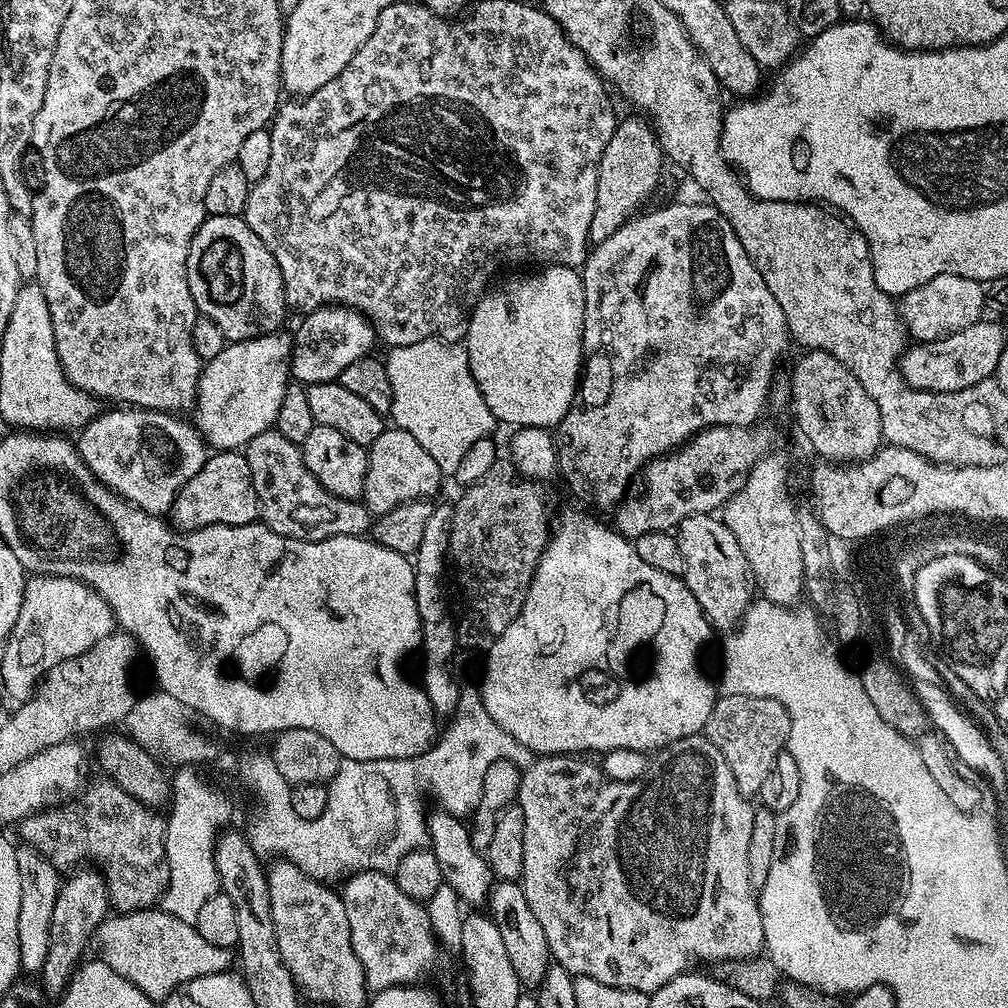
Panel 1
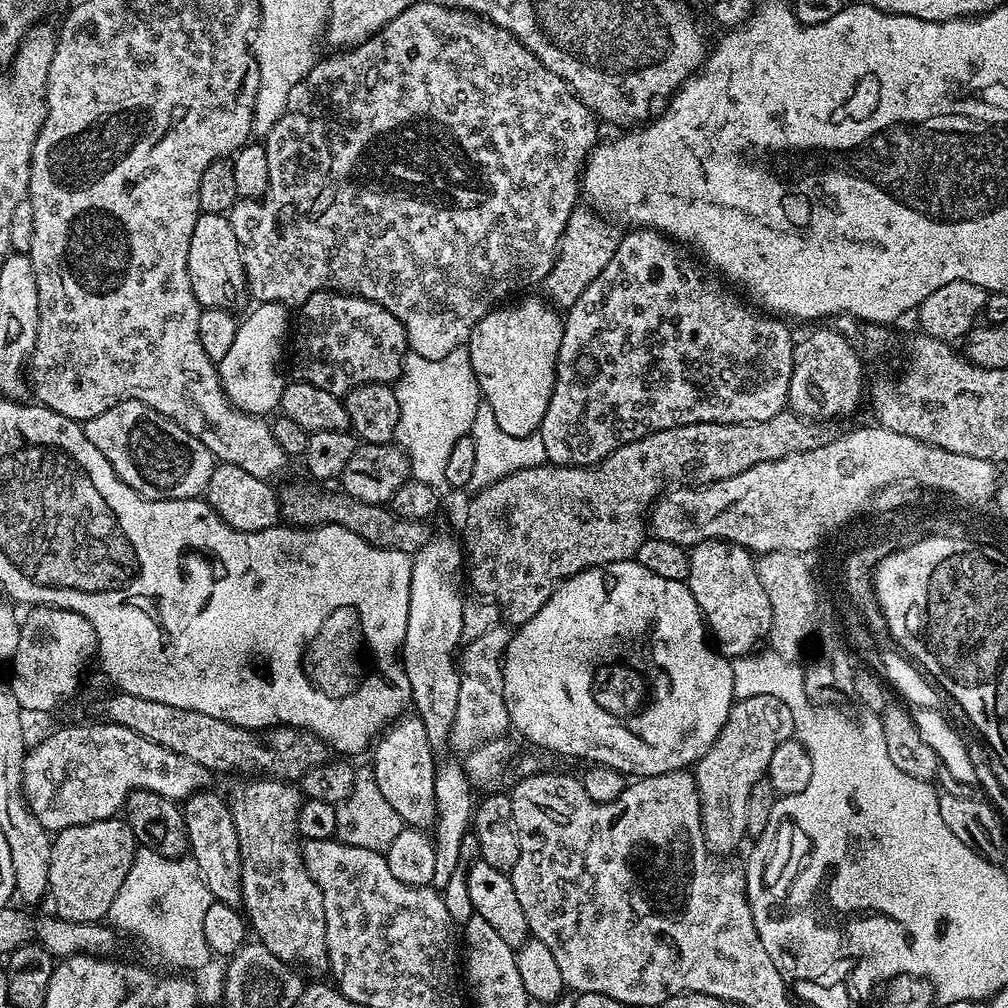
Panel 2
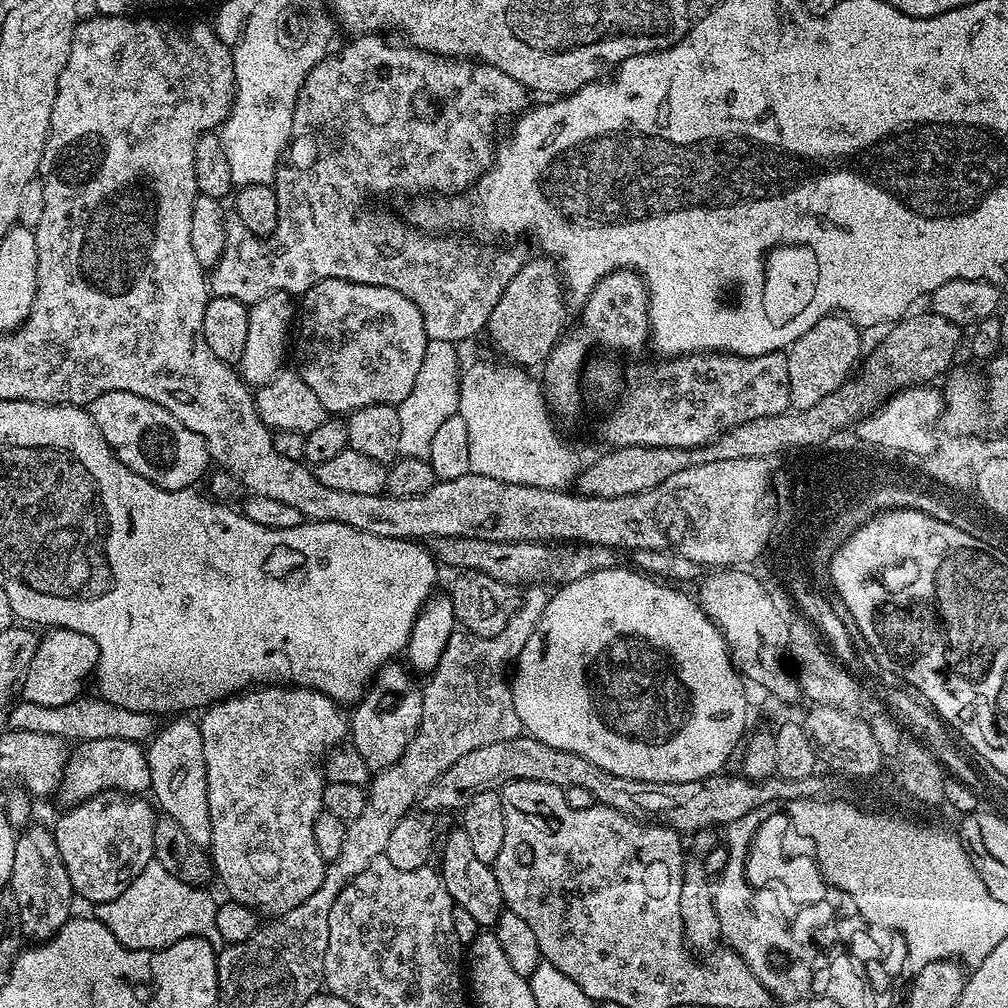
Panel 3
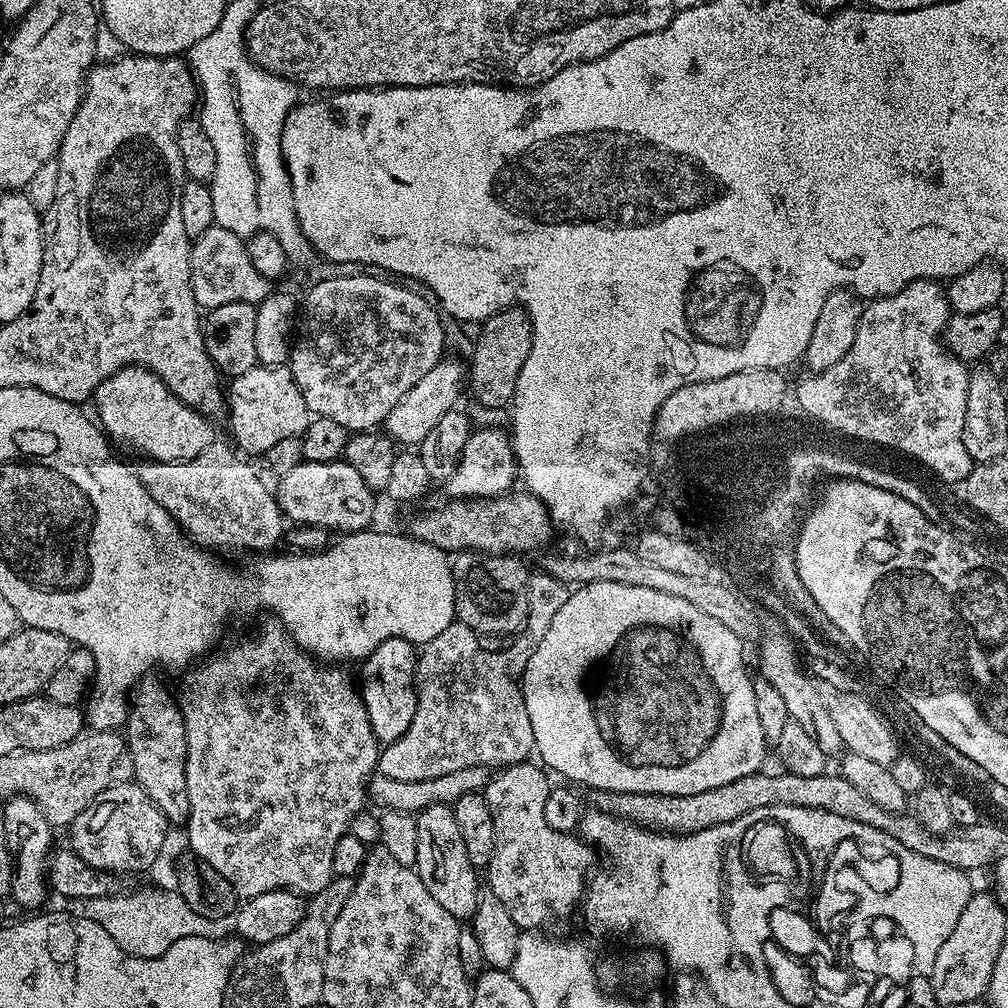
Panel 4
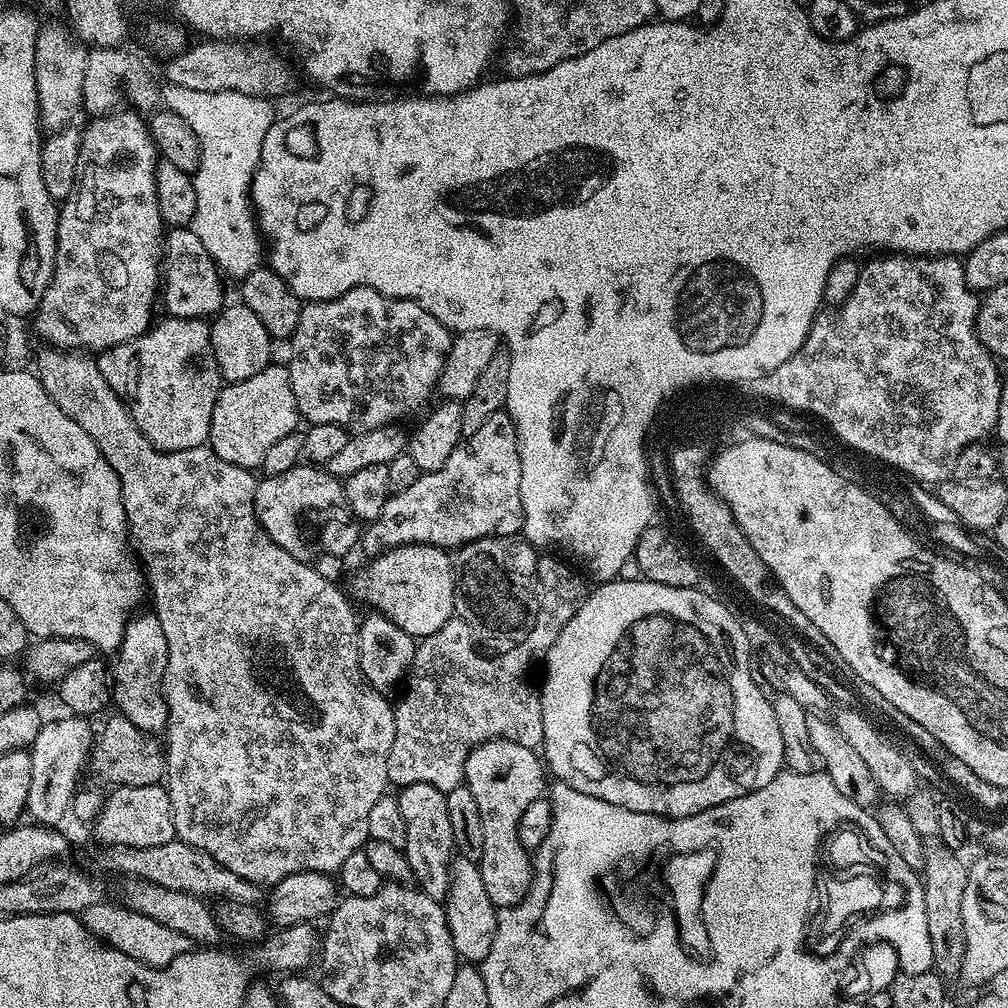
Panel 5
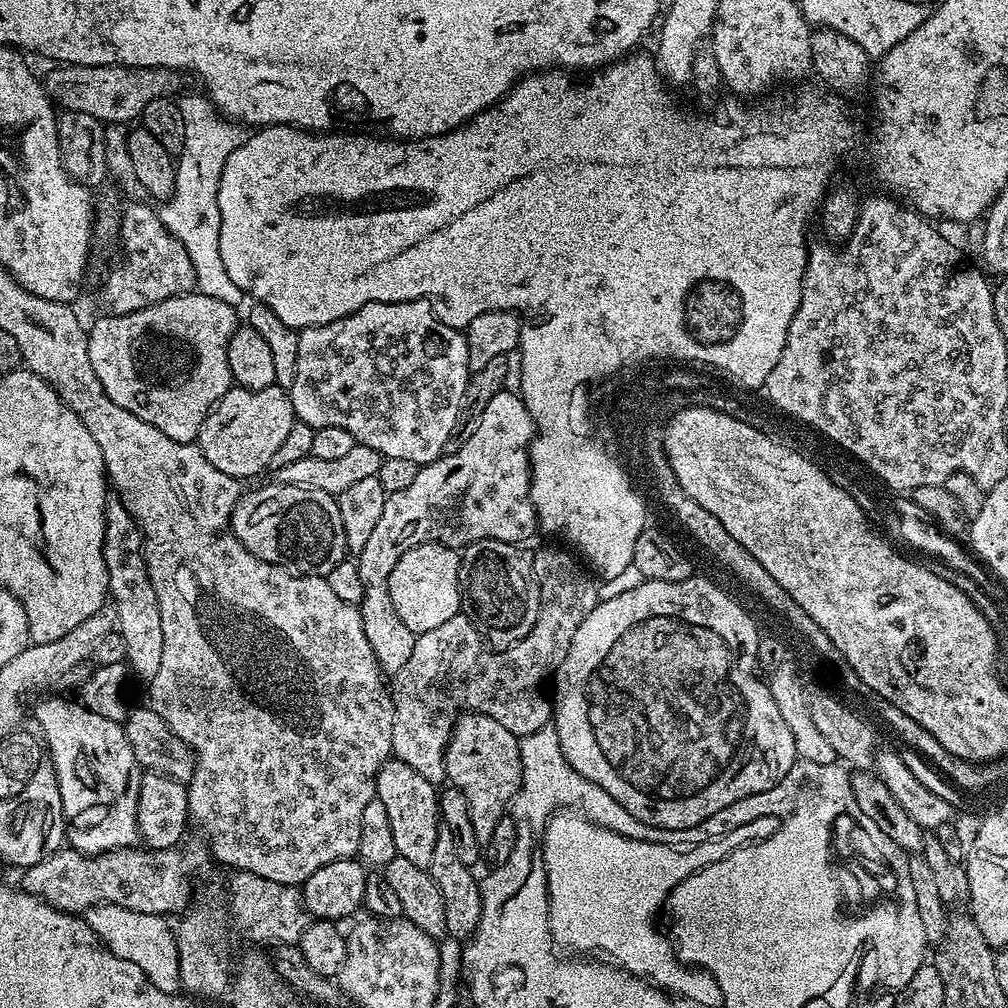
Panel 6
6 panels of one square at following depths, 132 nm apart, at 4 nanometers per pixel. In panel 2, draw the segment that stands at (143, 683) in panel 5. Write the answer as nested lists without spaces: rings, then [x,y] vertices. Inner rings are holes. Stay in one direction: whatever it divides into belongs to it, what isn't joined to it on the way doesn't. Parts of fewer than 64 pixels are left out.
[[[213,790],[195,792],[183,801],[184,821],[190,855],[198,862],[198,870],[210,890],[213,901],[231,908],[243,905],[242,882],[240,881],[240,847],[238,832],[234,830],[231,807]]]

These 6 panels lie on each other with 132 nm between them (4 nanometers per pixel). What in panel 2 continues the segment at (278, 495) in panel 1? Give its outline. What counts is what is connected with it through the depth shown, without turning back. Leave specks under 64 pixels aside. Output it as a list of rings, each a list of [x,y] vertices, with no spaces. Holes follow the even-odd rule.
[[[312,482],[307,483],[292,484],[285,492],[281,491],[279,493],[280,515],[289,525],[315,526],[318,524],[333,524],[334,526],[342,526],[346,530],[358,534],[358,538],[362,538],[374,546],[409,554],[421,550],[422,546],[425,546],[434,535],[433,529],[428,529],[429,525],[425,521],[402,518],[398,514],[394,514],[391,507],[355,500],[354,497],[343,490],[323,492],[320,489],[323,487],[317,486]]]

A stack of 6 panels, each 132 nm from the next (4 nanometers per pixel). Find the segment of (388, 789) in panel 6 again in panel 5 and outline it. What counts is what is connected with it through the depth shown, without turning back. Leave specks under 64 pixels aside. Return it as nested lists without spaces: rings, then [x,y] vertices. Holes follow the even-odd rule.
[[[406,784],[399,789],[398,799],[402,819],[406,822],[406,842],[403,854],[410,862],[412,880],[430,898],[444,901],[450,890],[450,870],[456,843],[450,830],[450,813],[446,810],[446,795],[429,784]]]

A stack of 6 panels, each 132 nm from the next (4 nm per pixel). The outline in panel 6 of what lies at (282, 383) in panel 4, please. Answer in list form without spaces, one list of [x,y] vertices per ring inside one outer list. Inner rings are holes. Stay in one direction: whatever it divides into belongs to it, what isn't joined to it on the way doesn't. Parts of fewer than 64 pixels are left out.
[[[233,386],[202,422],[198,443],[202,454],[206,454],[206,462],[222,470],[222,474],[230,474],[234,479],[244,482],[247,476],[256,476],[268,468],[278,445],[286,438],[290,426],[297,422],[296,412],[292,409],[292,397],[285,389],[273,386],[250,390]]]

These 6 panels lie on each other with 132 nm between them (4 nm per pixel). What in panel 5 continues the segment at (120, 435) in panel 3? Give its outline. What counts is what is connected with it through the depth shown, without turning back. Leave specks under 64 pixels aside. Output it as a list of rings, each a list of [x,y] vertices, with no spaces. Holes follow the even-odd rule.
[[[177,316],[157,319],[148,331],[130,342],[122,342],[95,357],[96,365],[102,370],[102,378],[110,382],[128,406],[138,430],[161,452],[177,452],[207,445],[210,434],[210,418],[214,414],[216,399],[222,387],[218,362],[214,358],[214,346],[210,342],[210,324],[207,319],[187,320]]]

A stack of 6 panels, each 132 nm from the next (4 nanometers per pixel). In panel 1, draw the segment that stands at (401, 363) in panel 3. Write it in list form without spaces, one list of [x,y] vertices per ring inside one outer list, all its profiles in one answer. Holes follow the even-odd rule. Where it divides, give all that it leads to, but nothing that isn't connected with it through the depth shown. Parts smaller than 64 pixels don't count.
[[[326,304],[303,313],[304,321],[297,326],[292,336],[292,366],[290,376],[293,381],[305,386],[310,384],[331,384],[339,381],[342,370],[350,362],[369,355],[378,344],[378,337],[372,323],[355,308],[339,304]]]

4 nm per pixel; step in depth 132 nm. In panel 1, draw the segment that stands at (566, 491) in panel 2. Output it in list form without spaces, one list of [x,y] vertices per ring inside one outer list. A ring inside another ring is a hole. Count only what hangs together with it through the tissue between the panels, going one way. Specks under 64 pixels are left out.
[[[764,422],[751,427],[706,428],[696,433],[687,444],[644,465],[638,480],[640,492],[633,491],[615,509],[616,531],[635,542],[647,532],[672,532],[694,514],[712,514],[723,509],[724,503],[746,482],[752,467],[769,455],[775,444],[776,436]],[[497,458],[486,470],[486,478],[467,485],[454,504],[447,559],[456,567],[469,609],[487,624],[493,637],[518,618],[548,544],[550,520],[548,524],[548,508],[540,488],[539,483],[521,476],[511,459]]]

